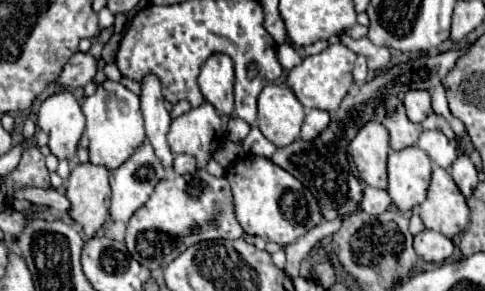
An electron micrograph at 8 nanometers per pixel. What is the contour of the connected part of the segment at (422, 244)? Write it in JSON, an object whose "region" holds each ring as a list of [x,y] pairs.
{"region":[[[424,230],[414,236],[414,250],[426,262],[444,262],[452,256],[454,244],[450,238],[434,230]]]}

